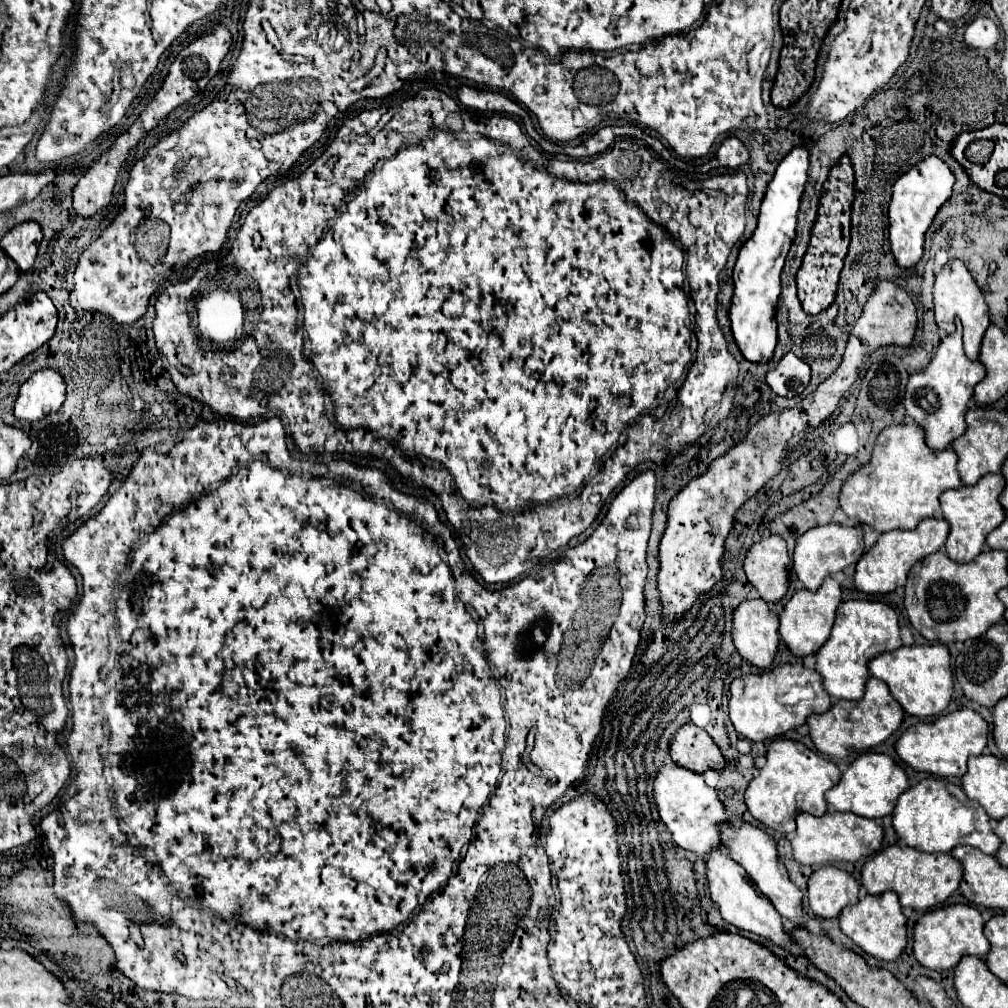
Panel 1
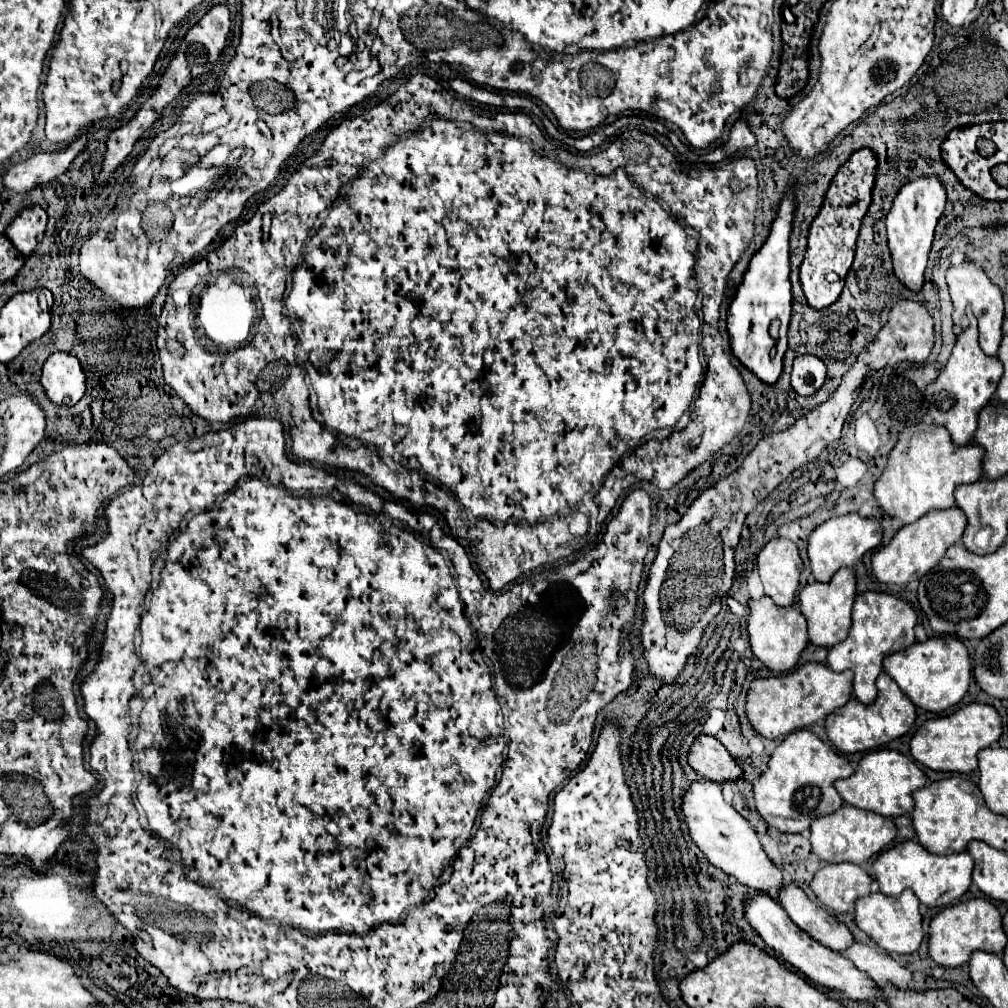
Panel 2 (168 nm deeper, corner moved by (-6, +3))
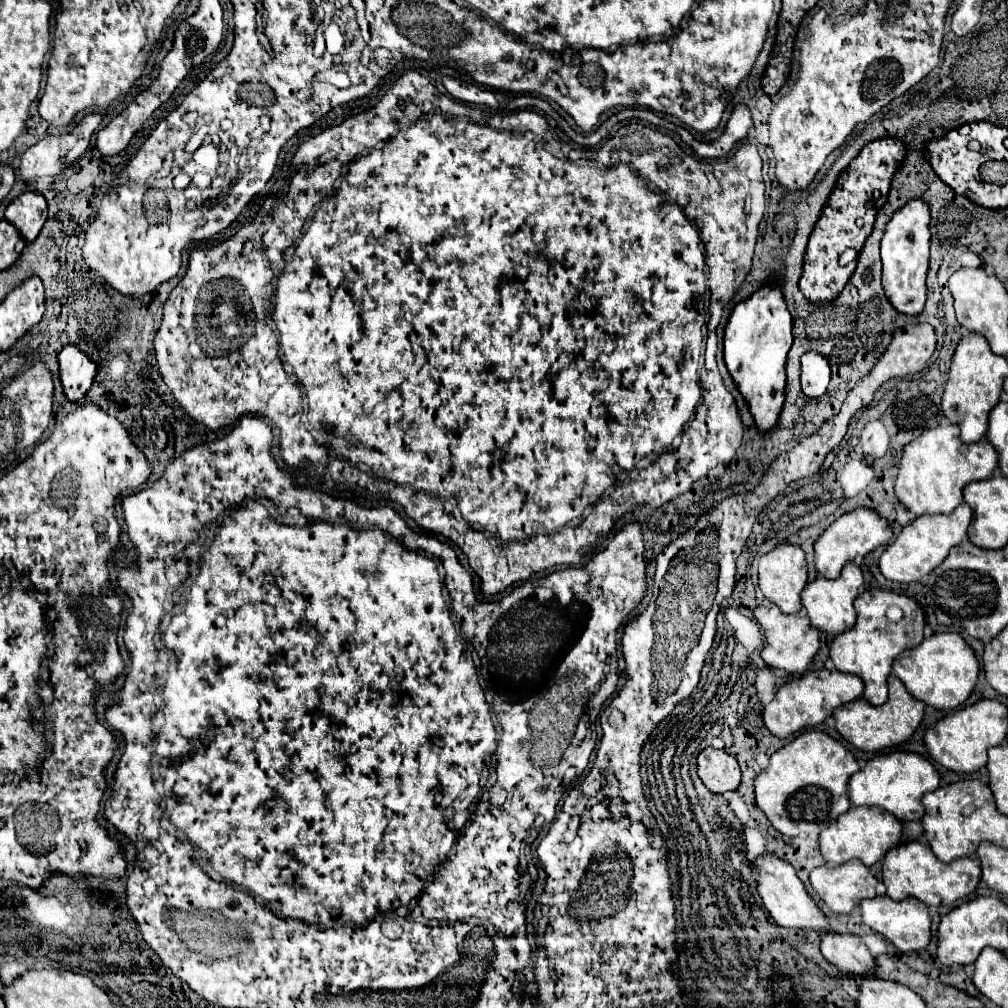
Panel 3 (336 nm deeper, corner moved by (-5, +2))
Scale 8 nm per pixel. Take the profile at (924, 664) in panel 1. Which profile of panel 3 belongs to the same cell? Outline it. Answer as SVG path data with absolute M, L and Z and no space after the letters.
M935 633L919 647L903 651L895 657L893 671L915 699L935 709L955 709L967 701L973 691L979 677L979 661L971 645L959 633Z

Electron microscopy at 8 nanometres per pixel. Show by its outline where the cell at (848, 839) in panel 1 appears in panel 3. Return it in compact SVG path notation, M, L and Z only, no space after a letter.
M853 807L853 811L847 811L847 815L839 819L839 823L831 823L821 831L821 853L831 865L843 865L849 859L861 859L867 867L871 867L879 859L883 859L889 849L899 845L903 835L901 829L901 821L895 815L889 815L889 811L885 809Z

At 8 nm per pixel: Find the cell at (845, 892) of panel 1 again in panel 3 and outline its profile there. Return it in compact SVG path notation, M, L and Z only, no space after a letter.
M851 859L843 865L821 865L809 873L813 891L835 913L853 911L863 899L875 897L877 879L871 875L859 859Z

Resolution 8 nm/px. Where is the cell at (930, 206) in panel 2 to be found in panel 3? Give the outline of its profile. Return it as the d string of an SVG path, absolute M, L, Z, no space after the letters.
M913 199L903 209L899 209L885 227L881 241L883 259L883 289L889 303L905 315L917 317L923 311L927 295L927 269L929 269L929 207L921 199Z

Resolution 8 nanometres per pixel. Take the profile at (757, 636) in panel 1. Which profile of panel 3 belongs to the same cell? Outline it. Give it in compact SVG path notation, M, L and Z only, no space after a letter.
M763 603L761 607L755 609L755 619L759 621L763 633L765 633L765 639L767 639L767 645L765 649L761 651L761 657L763 661L769 665L769 667L775 667L775 669L785 669L787 673L795 675L795 673L805 673L809 663L813 661L815 653L819 651L821 647L821 641L819 641L819 631L815 627L811 627L807 615L787 615L783 613L777 605L773 603Z

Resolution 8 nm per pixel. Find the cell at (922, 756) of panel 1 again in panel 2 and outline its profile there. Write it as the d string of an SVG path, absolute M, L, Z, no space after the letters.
M970 702L960 710L926 720L910 740L910 754L924 766L942 772L960 772L968 774L978 768L976 754L992 746L1002 734L1002 722L998 712L992 706Z

